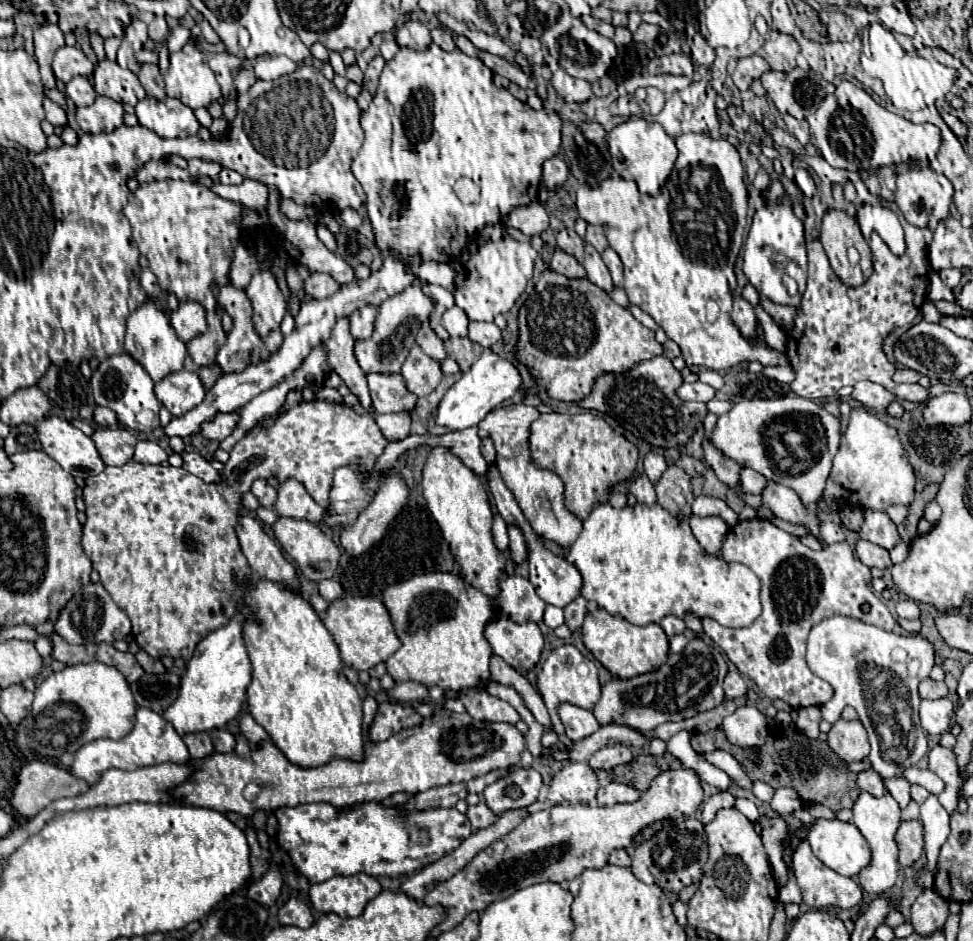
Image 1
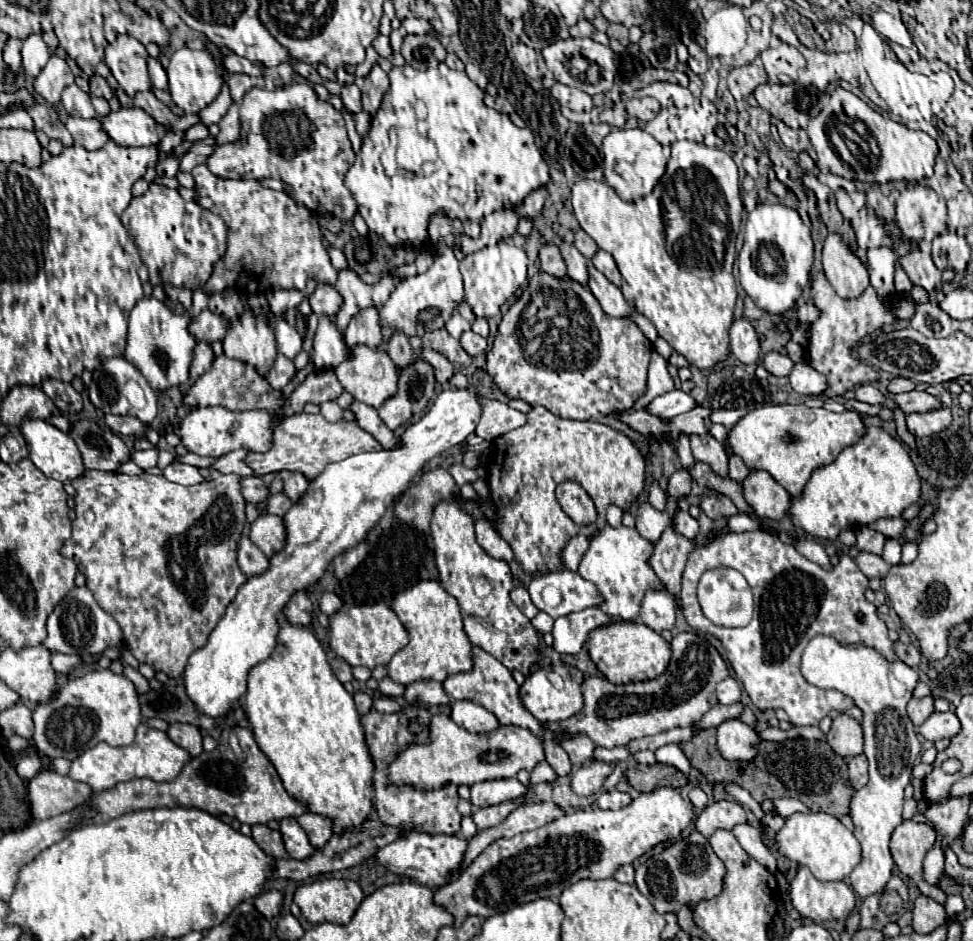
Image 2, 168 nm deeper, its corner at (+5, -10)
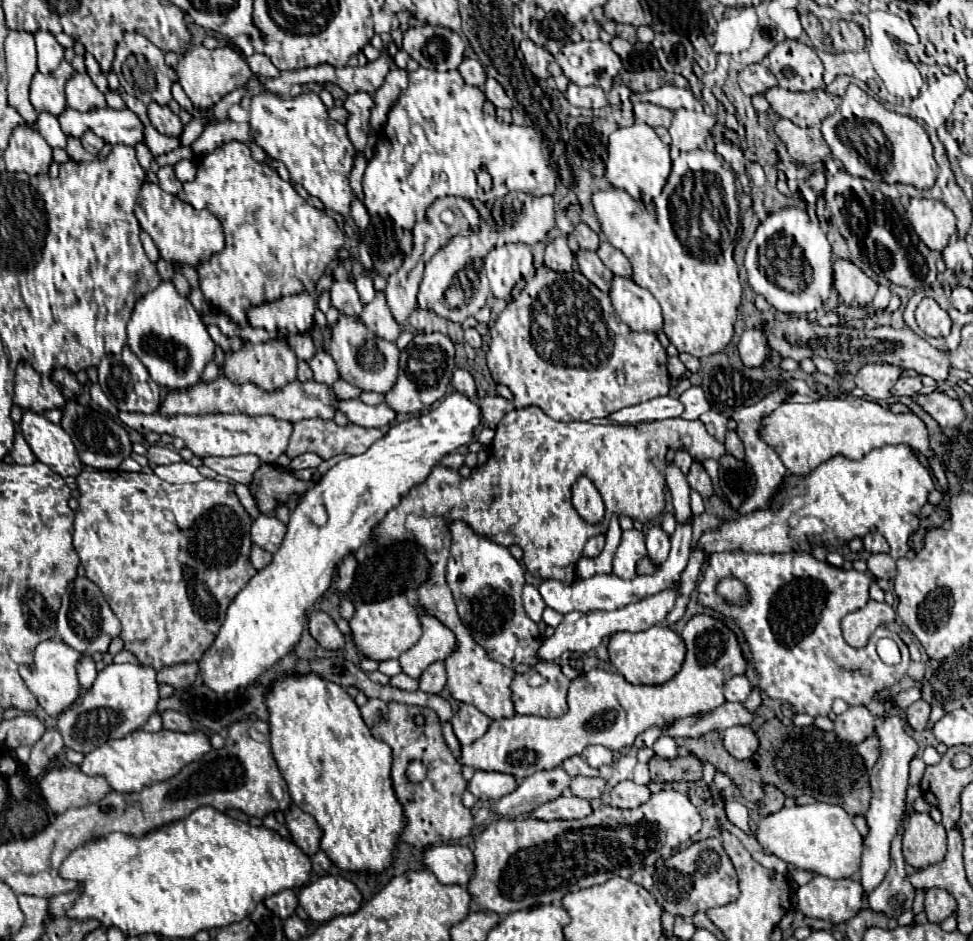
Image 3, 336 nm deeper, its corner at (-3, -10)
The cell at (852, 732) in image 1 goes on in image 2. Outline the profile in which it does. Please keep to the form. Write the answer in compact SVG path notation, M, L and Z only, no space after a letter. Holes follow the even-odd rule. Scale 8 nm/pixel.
M839 715L827 733L827 743L841 757L855 757L863 753L861 725L849 715Z

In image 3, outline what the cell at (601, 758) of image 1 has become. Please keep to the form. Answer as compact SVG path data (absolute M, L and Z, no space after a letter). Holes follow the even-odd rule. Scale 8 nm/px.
M573 777L571 793L581 799L599 799L605 791L605 779L601 777Z

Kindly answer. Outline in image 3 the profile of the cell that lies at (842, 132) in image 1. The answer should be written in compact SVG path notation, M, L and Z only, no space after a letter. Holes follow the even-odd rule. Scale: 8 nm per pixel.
M849 85L837 111L823 121L821 133L831 147L833 157L843 161L845 169L855 177L875 183L905 183L921 191L931 189L935 183L933 147L925 129L913 117L885 109L883 103L857 85Z

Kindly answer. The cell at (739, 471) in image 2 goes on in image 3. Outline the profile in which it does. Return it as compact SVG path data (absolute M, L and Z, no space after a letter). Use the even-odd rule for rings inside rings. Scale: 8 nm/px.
M729 431L729 433L727 433L727 439L725 439L725 449L727 449L727 453L735 455L737 459L745 459L745 449L743 449L743 443L741 443L741 439L737 437L737 433L735 433L735 431Z

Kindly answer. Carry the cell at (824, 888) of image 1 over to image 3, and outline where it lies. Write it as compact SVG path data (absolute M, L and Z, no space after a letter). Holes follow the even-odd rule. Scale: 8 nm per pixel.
M815 875L797 891L797 905L807 917L845 923L863 907L863 887L853 879L829 879Z

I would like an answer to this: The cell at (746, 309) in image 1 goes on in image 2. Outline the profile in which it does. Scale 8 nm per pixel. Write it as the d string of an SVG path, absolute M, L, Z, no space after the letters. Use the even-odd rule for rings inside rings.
M735 319L731 329L731 353L741 363L755 363L759 359L759 337L749 319Z

